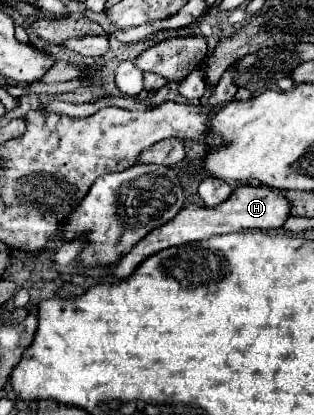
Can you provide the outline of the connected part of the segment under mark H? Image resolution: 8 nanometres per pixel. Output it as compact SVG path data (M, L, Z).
M238 186L232 196L214 206L196 206L190 204L184 210L180 210L180 214L166 222L164 226L152 230L150 234L146 234L134 248L132 252L128 252L126 256L122 256L122 260L114 266L110 266L110 270L114 272L114 276L118 278L128 278L138 266L140 262L144 262L148 256L158 254L160 250L178 246L178 244L188 244L188 242L198 242L216 234L230 234L230 232L242 232L242 230L268 230L268 228L282 228L286 218L290 216L290 204L286 202L286 196L282 196L282 192L270 188L270 186Z

